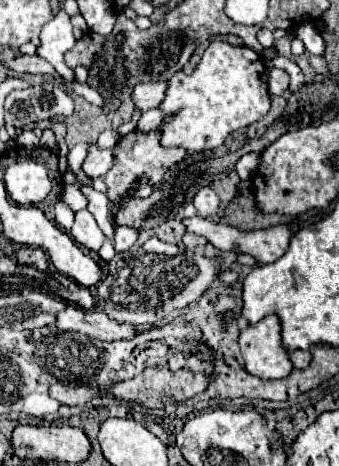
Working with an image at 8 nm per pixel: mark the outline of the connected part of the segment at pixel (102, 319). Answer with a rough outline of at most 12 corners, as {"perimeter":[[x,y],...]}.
{"perimeter":[[69,305],[59,313],[61,331],[99,341],[133,339],[139,331],[105,311]]}

